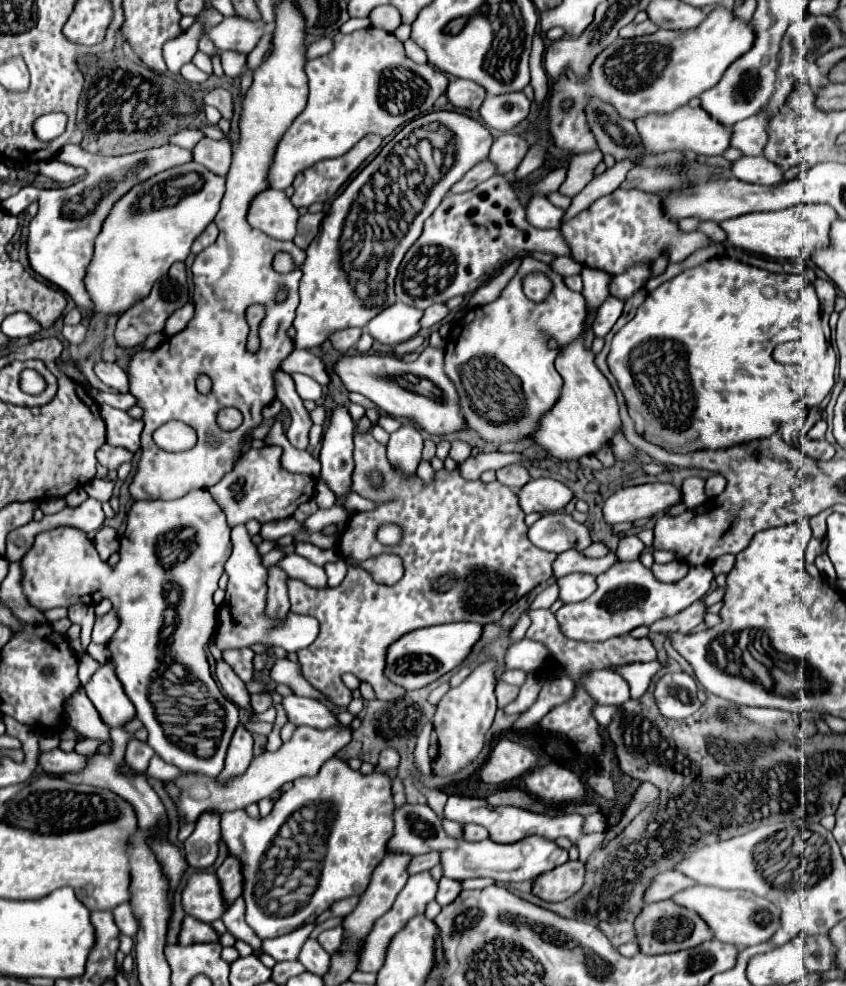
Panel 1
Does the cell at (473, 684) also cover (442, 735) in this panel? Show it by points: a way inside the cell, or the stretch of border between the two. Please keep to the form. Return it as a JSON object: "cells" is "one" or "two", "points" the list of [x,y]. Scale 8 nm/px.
{"cells":"one","points":[[460,710]]}

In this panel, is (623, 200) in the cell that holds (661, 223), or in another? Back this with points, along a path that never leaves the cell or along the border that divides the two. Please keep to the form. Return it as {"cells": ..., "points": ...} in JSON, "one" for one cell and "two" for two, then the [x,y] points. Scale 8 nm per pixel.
{"cells":"one","points":[[643,204]]}

